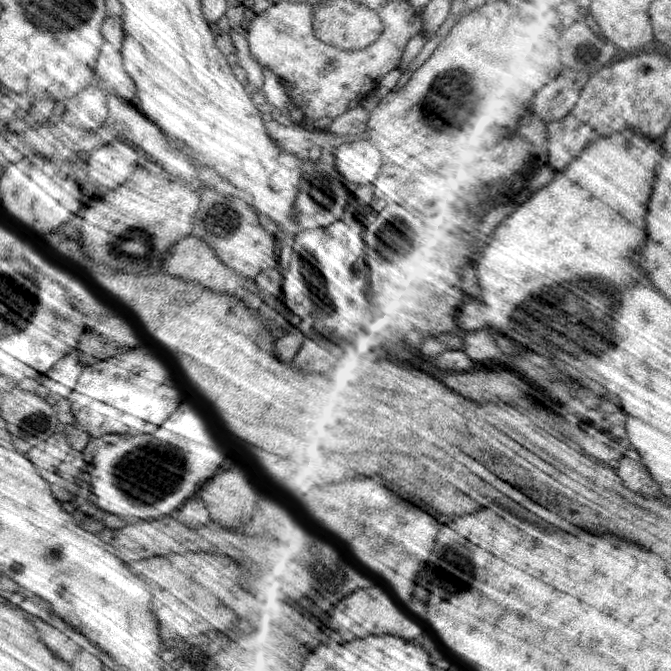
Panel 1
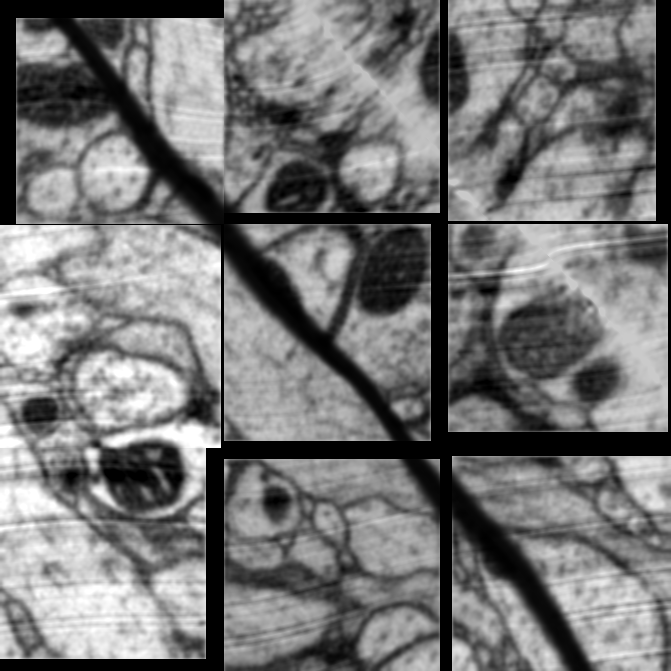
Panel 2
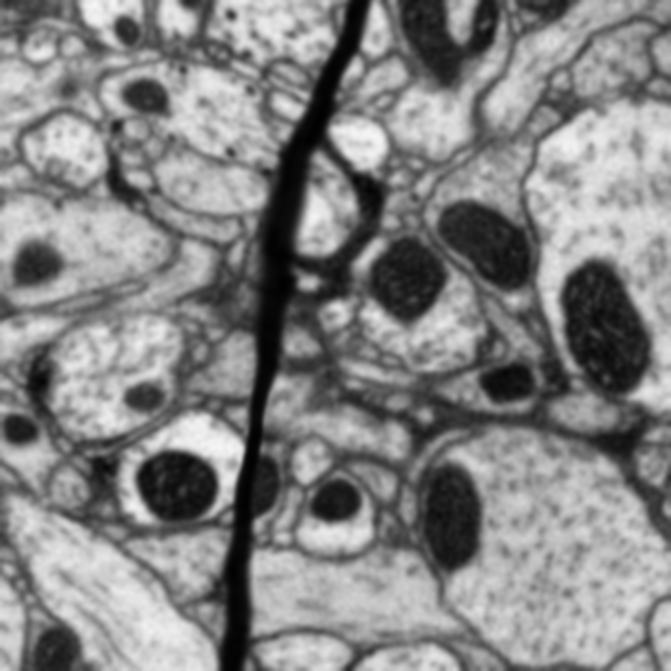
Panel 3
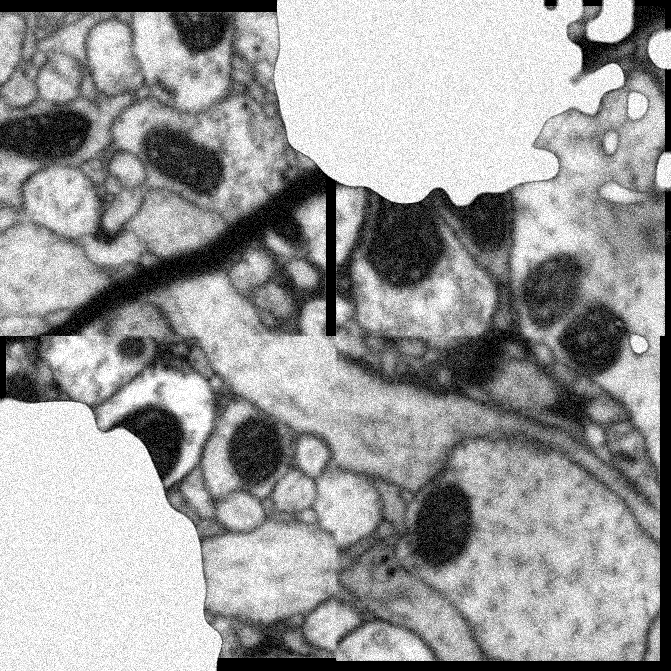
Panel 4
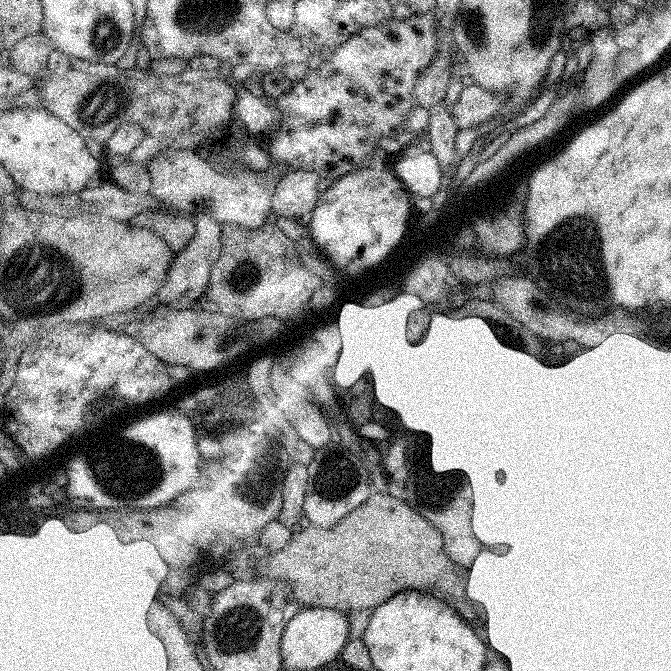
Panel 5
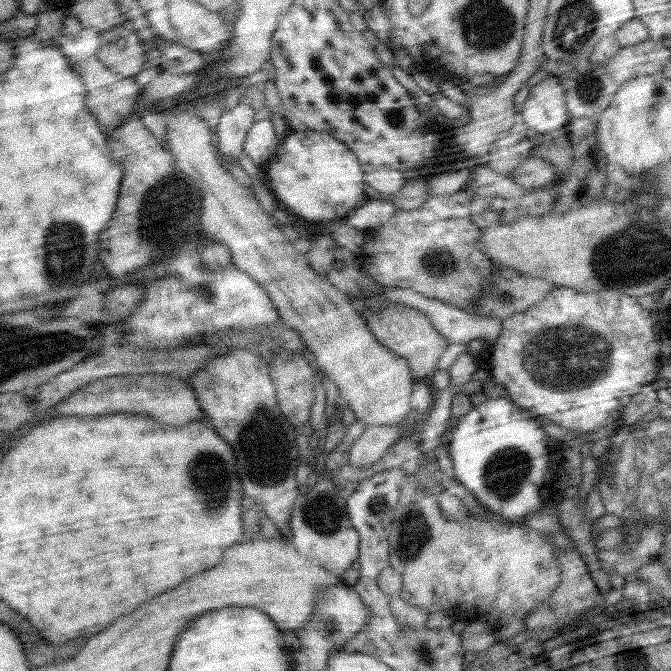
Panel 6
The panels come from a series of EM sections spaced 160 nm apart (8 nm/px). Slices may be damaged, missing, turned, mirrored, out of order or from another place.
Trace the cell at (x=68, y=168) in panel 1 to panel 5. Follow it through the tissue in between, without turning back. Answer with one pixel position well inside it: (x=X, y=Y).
(x=36, y=150)

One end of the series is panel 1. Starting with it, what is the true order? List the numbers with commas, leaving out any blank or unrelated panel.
1, 2, 4, 3, 5, 6

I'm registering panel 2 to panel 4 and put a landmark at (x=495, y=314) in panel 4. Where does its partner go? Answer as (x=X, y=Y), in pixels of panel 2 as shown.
(x=478, y=348)

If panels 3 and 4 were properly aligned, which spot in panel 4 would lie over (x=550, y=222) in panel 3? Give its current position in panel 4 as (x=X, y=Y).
(x=535, y=194)

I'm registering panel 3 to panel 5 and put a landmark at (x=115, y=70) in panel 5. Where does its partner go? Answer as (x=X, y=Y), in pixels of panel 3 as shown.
(x=129, y=59)

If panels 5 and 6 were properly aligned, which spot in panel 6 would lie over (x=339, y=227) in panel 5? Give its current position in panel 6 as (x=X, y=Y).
(x=339, y=197)

